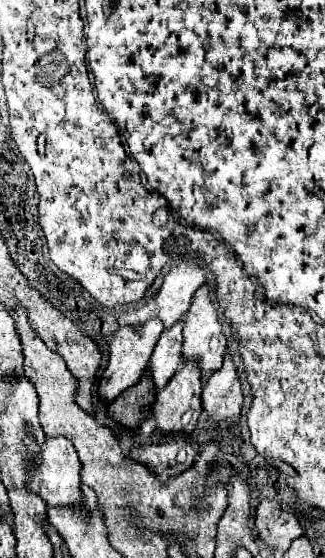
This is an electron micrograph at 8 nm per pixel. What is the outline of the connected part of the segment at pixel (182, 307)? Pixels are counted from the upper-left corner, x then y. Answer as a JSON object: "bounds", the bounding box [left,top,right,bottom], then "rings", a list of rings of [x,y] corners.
{"bounds":[118,261,206,329],"rings":[[[184,261],[184,263],[180,263],[178,267],[170,269],[170,273],[164,277],[164,283],[162,283],[160,291],[158,291],[152,299],[148,299],[140,309],[122,313],[122,315],[118,317],[118,323],[120,323],[120,325],[138,325],[138,327],[140,327],[140,323],[146,323],[146,319],[158,317],[158,319],[162,319],[162,323],[164,323],[166,329],[168,329],[168,327],[174,325],[174,321],[178,321],[178,319],[188,311],[188,307],[190,307],[190,303],[192,303],[192,299],[194,299],[196,289],[198,289],[200,285],[204,285],[204,281],[206,281],[206,273],[204,273],[204,269],[200,267],[200,263],[198,263],[198,261]]]}

